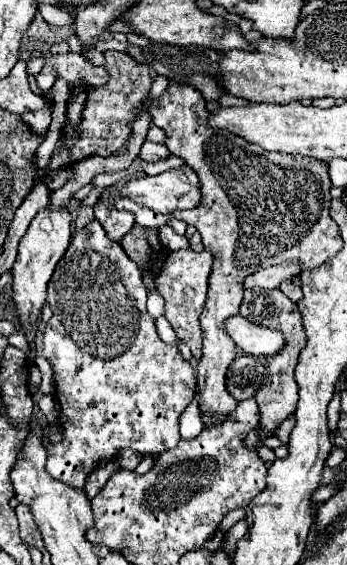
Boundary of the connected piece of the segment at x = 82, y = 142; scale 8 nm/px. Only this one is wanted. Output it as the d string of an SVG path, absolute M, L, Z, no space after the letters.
M105 51L105 69L109 71L111 79L109 83L105 83L103 87L91 87L91 99L87 99L87 111L83 111L83 139L79 139L79 143L71 149L71 151L63 151L63 139L59 139L57 143L57 151L53 151L49 169L61 169L69 163L81 161L89 155L101 155L101 157L109 157L121 149L127 147L127 143L131 141L131 125L135 121L135 107L139 107L139 103L145 101L151 83L157 79L157 73L151 71L149 65L141 65L137 63L129 53L125 51Z

